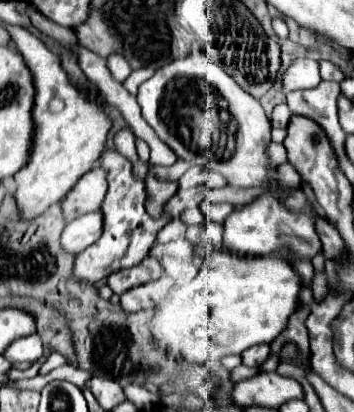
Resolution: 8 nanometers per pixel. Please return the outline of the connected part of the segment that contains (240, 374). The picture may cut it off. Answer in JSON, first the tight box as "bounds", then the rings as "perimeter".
{"bounds":[232,364,260,382],"perimeter":[[[240,364],[240,368],[234,368],[234,370],[232,370],[232,374],[234,374],[234,382],[240,382],[240,380],[246,380],[246,378],[252,378],[252,376],[258,374],[258,372],[260,372],[258,366],[250,368],[250,366],[244,366],[244,364]]]}

